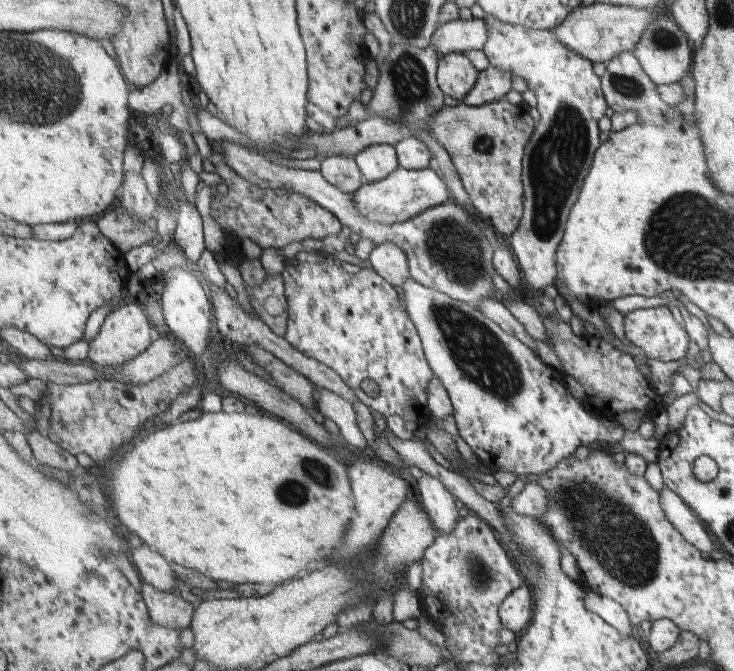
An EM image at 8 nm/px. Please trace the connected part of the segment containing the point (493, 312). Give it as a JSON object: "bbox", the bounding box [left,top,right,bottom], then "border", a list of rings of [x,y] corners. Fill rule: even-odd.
{"bbox":[476,298,539,353],"border":[[[485,298],[481,304],[477,304],[476,308],[481,310],[487,318],[497,322],[501,328],[506,329],[508,333],[518,336],[519,340],[523,341],[523,344],[530,345],[537,353],[539,348],[537,348],[537,342],[535,342],[533,336],[525,330],[525,326],[517,320],[516,316],[513,316],[511,310],[499,298]]]}

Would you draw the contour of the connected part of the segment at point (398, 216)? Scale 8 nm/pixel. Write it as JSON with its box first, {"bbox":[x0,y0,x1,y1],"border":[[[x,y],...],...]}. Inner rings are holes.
{"bbox":[353,166,451,226],"border":[[[401,166],[383,180],[374,183],[365,182],[364,186],[353,194],[353,202],[355,202],[357,210],[367,220],[379,222],[379,224],[389,224],[389,226],[407,222],[414,216],[419,216],[426,210],[445,204],[449,200],[451,200],[451,188],[447,186],[447,182],[439,176],[438,172],[431,168],[407,170]]]}

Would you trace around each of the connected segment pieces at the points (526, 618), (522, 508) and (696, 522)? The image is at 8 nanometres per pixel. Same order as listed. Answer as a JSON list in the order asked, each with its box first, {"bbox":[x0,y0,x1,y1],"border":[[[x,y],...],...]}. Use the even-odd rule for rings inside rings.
[{"bbox":[500,583,534,632],"border":[[[527,583],[514,590],[500,607],[502,624],[514,632],[523,632],[534,616],[534,596]]]},{"bbox":[511,482,549,519],"border":[[[526,482],[523,490],[511,499],[515,512],[542,519],[549,510],[549,492],[539,482]]]},{"bbox":[659,487,715,552],"border":[[[669,487],[660,490],[659,494],[661,494],[661,504],[667,513],[667,518],[675,528],[679,529],[683,538],[689,544],[694,544],[701,552],[711,552],[715,544],[707,534],[706,523],[697,515],[697,511]]]}]

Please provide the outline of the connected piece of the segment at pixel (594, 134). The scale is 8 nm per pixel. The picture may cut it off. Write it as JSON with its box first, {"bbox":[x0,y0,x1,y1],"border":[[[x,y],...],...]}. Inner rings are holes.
{"bbox":[483,15,610,293],"border":[[[491,15],[485,17],[487,18],[487,24],[489,24],[489,40],[487,40],[483,51],[489,60],[489,64],[519,75],[537,98],[536,108],[540,113],[540,118],[530,142],[527,143],[525,157],[523,158],[525,212],[517,232],[510,238],[510,244],[529,288],[535,290],[535,292],[543,293],[547,286],[555,284],[558,277],[557,251],[563,234],[565,234],[565,224],[569,220],[571,207],[575,206],[575,201],[581,194],[581,188],[583,188],[583,182],[585,182],[585,178],[591,170],[595,152],[601,146],[599,120],[606,116],[610,104],[607,102],[602,87],[602,77],[597,76],[595,70],[593,70],[594,62],[583,58],[583,56],[565,46],[555,36],[554,30],[536,31],[501,22]]]}

